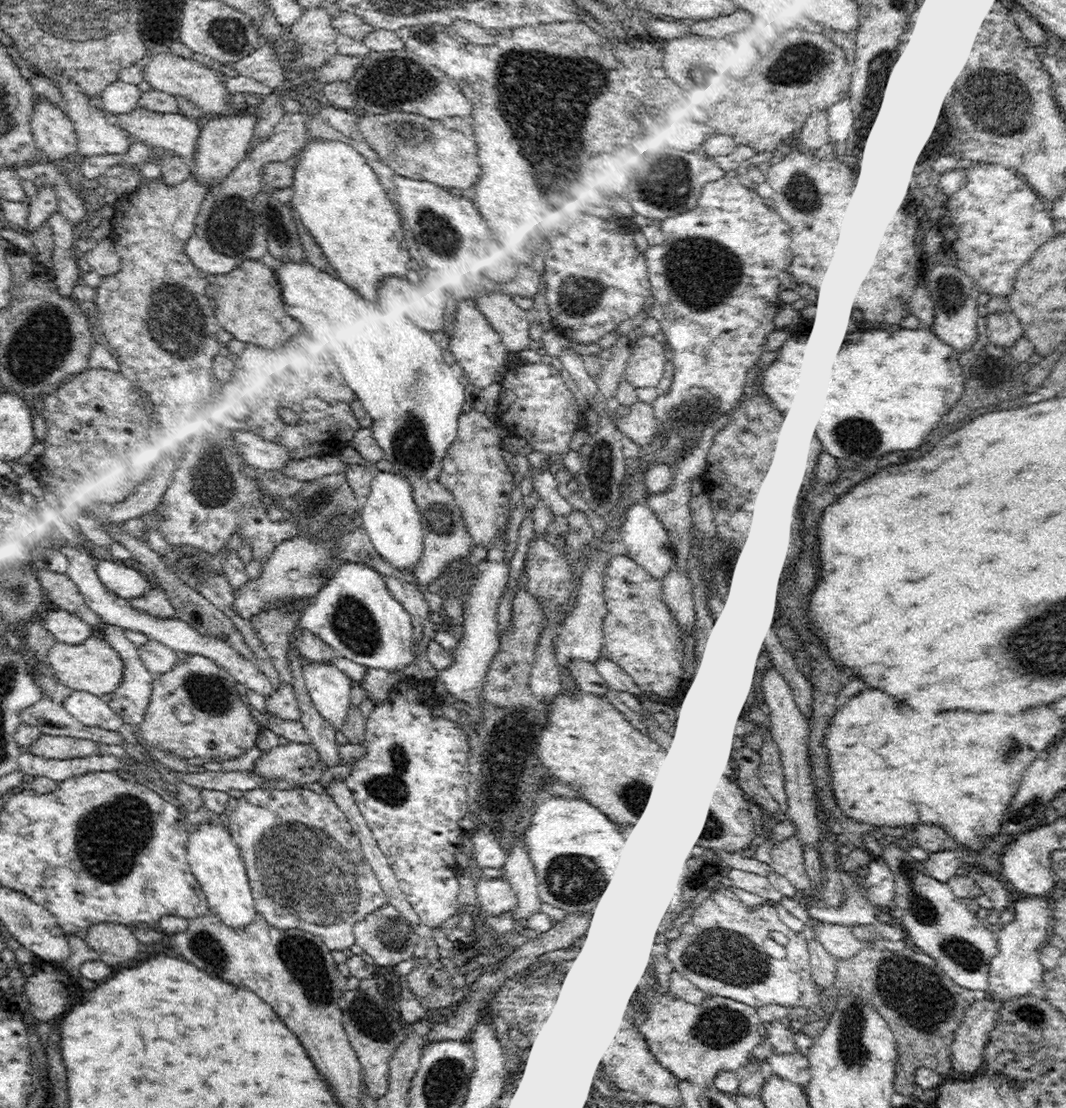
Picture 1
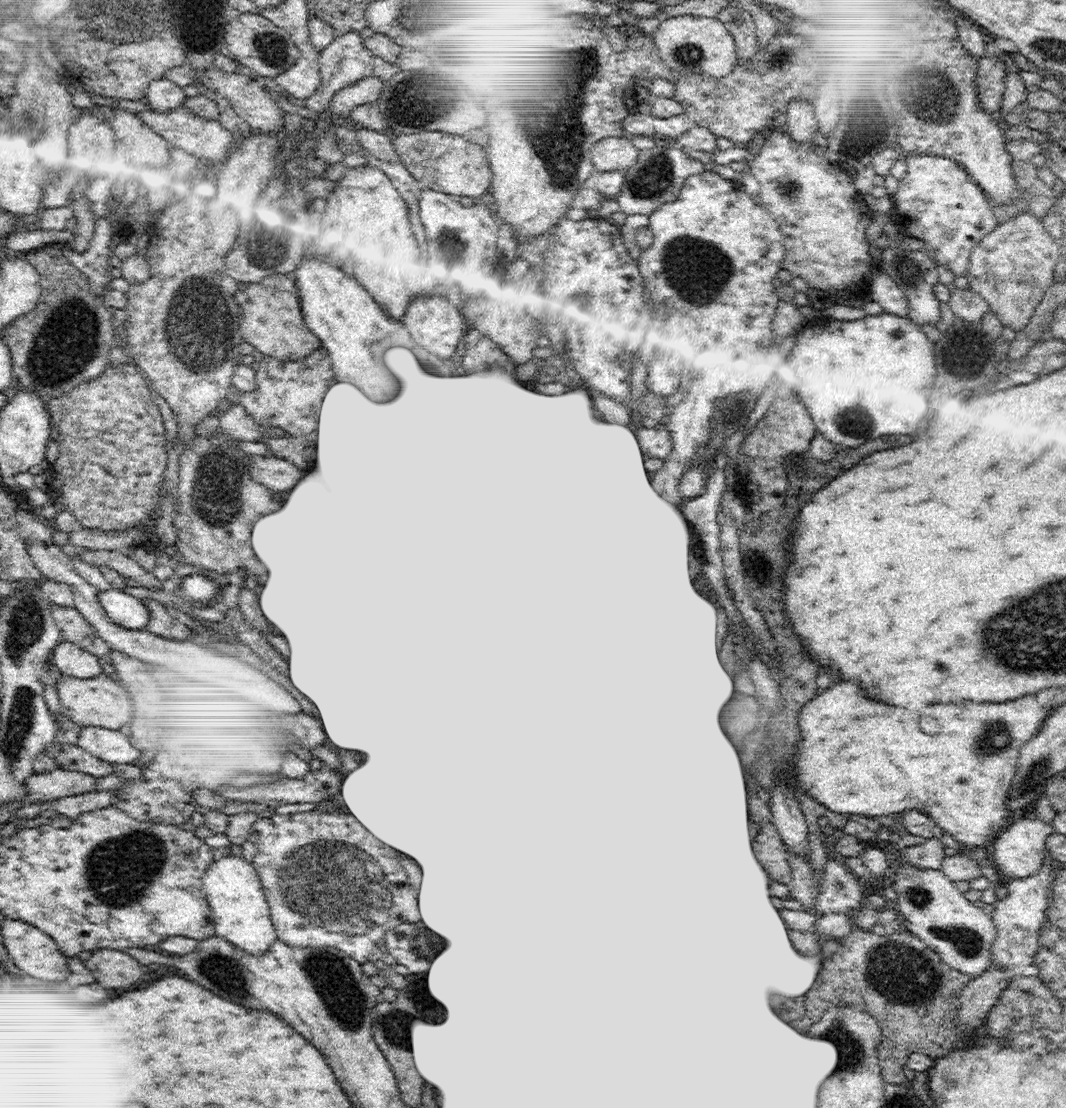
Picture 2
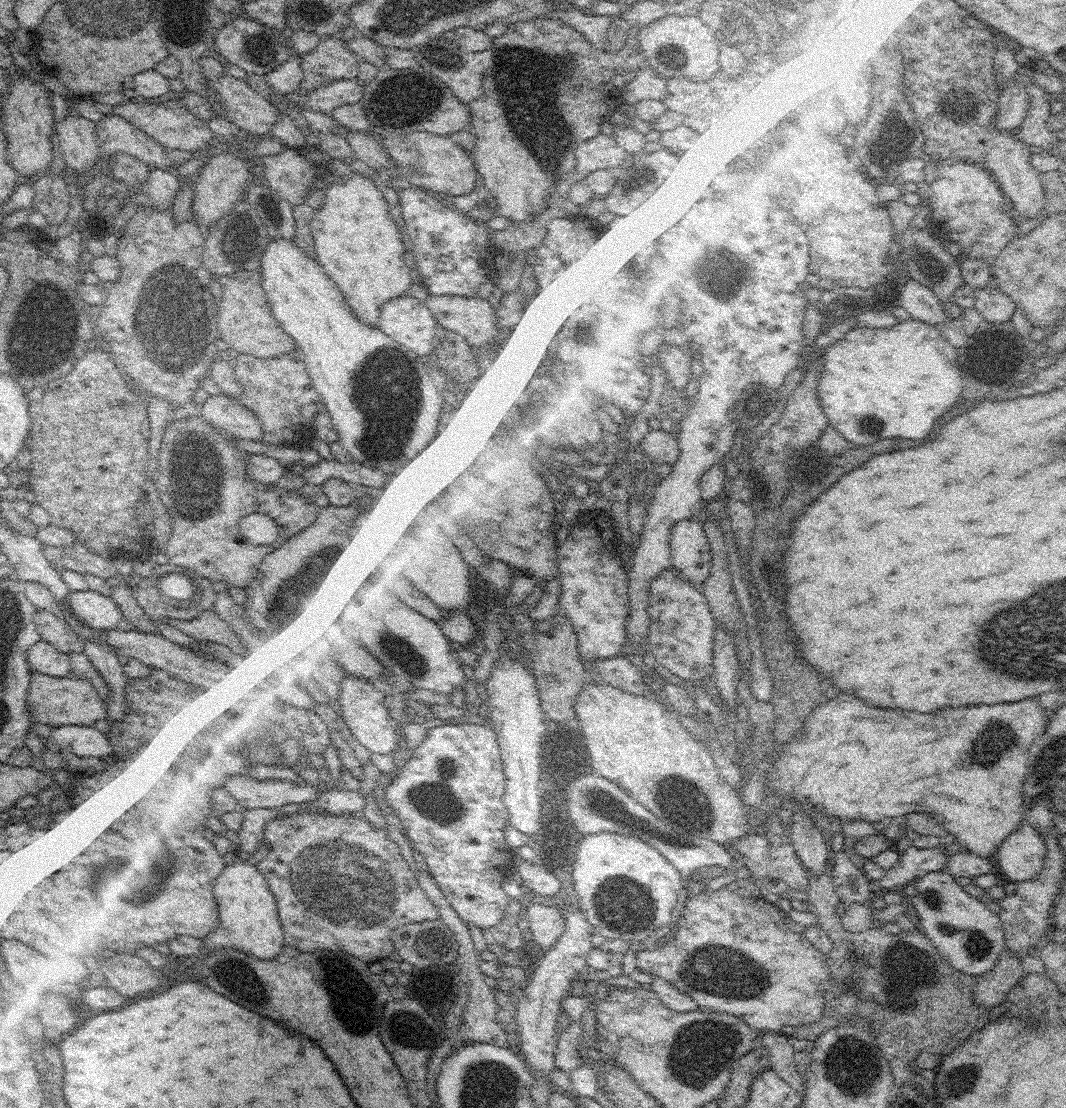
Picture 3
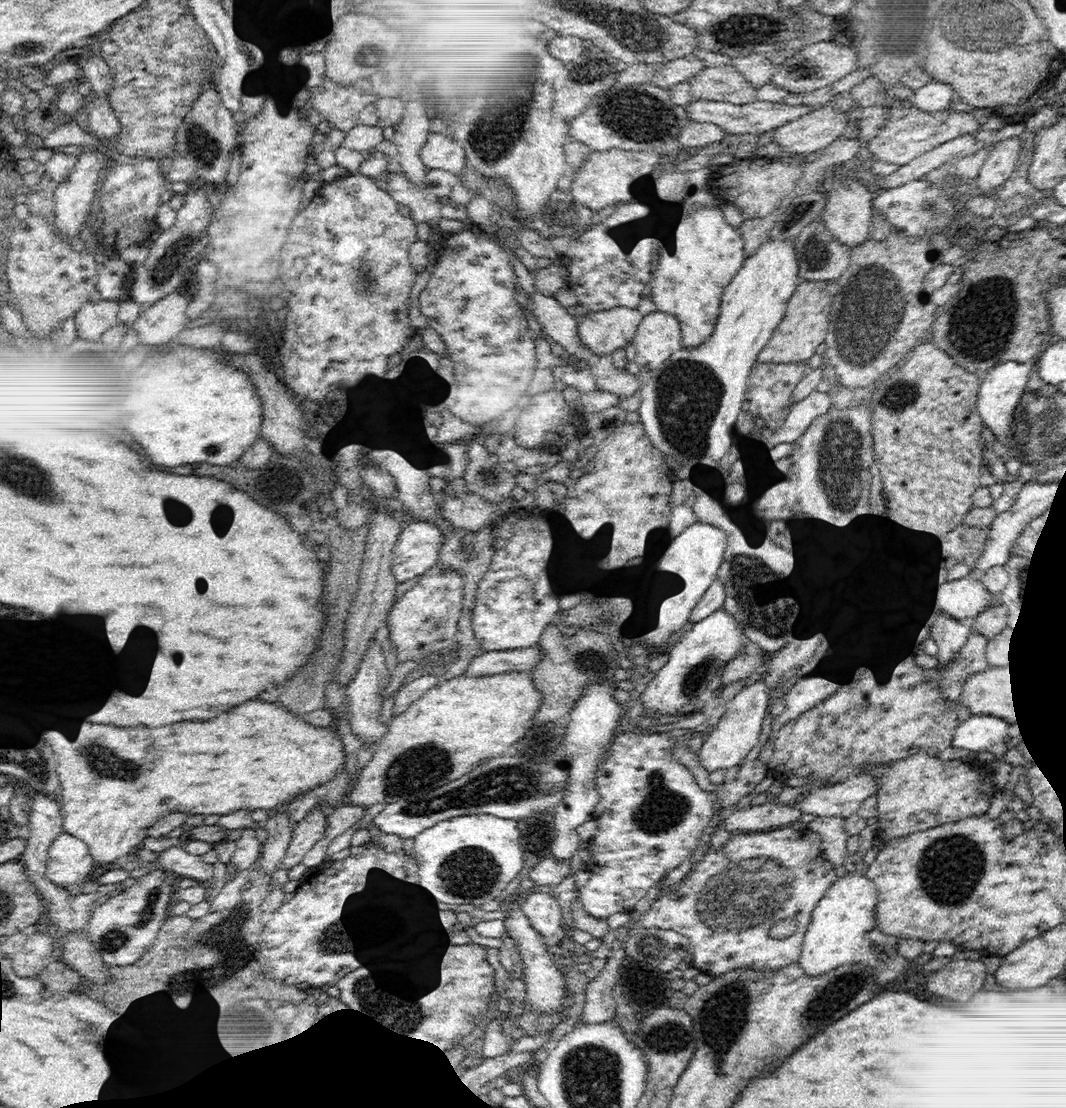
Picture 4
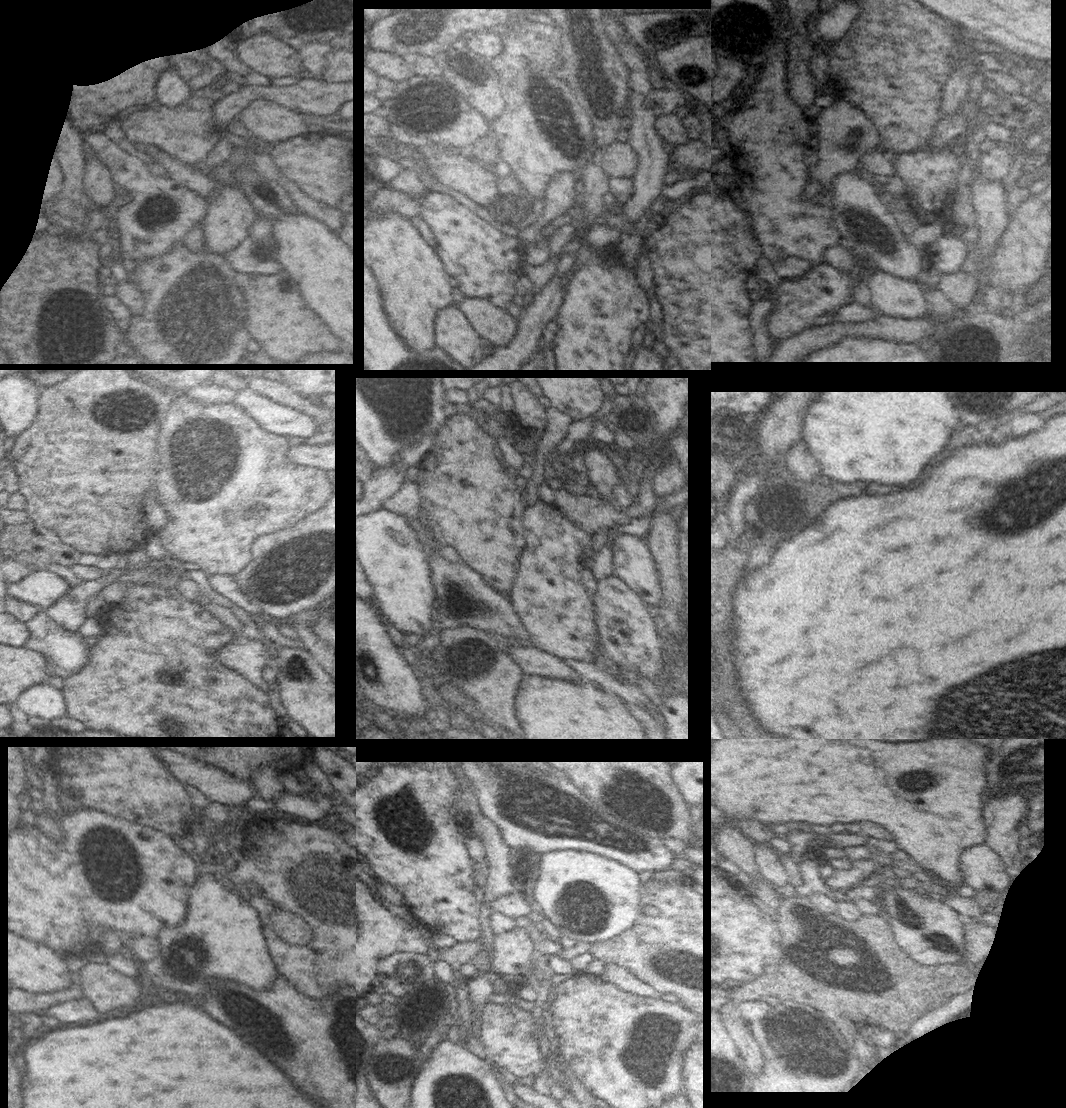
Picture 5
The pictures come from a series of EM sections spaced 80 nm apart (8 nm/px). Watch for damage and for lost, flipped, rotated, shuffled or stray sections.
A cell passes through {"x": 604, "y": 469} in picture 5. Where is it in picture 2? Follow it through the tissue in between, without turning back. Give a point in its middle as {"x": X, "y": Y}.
{"x": 657, "y": 443}

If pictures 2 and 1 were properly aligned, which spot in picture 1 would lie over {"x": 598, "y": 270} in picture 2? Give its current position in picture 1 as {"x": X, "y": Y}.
{"x": 602, "y": 264}

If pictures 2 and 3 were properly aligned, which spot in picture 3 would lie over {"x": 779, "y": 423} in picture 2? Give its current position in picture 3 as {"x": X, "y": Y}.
{"x": 792, "y": 425}

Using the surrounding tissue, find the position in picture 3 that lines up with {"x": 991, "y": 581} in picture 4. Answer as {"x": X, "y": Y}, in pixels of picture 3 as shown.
{"x": 43, "y": 595}

